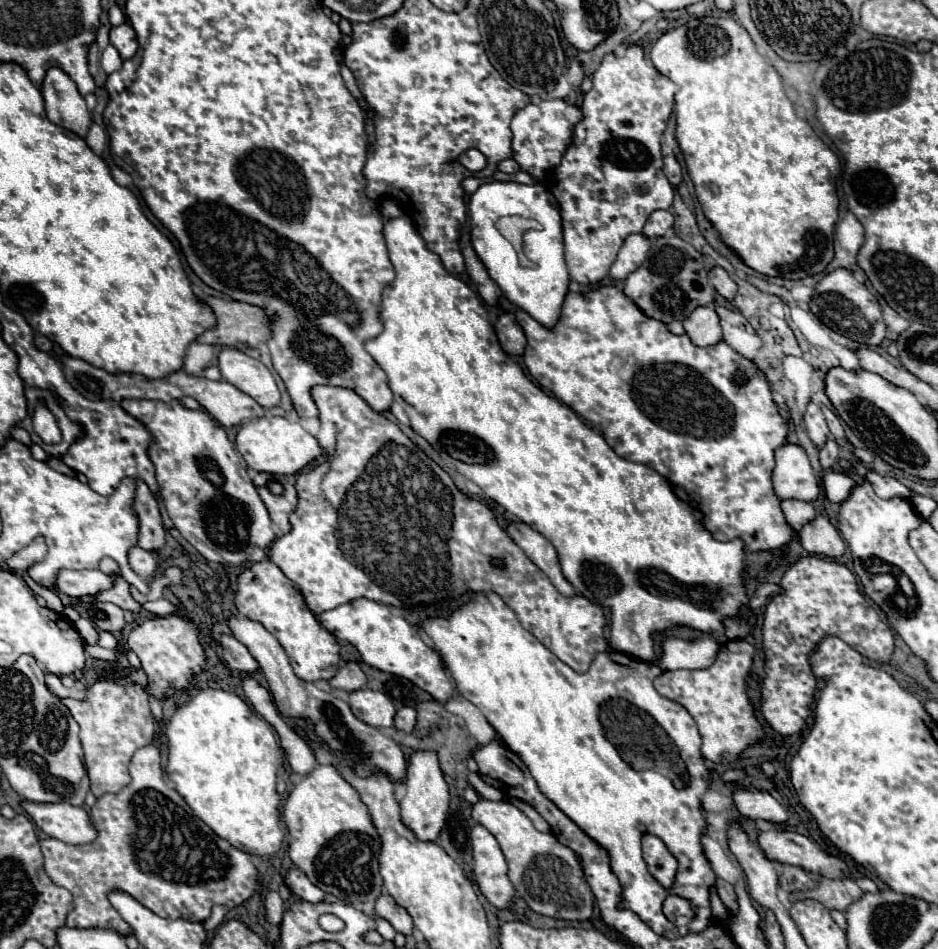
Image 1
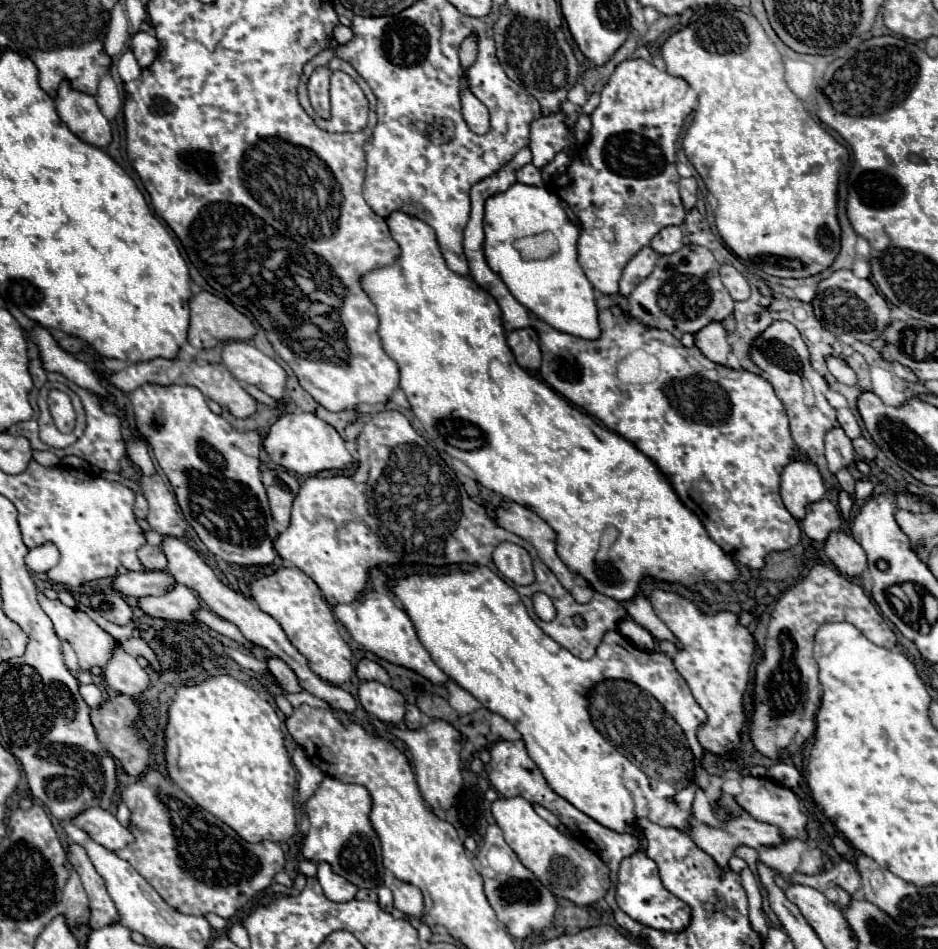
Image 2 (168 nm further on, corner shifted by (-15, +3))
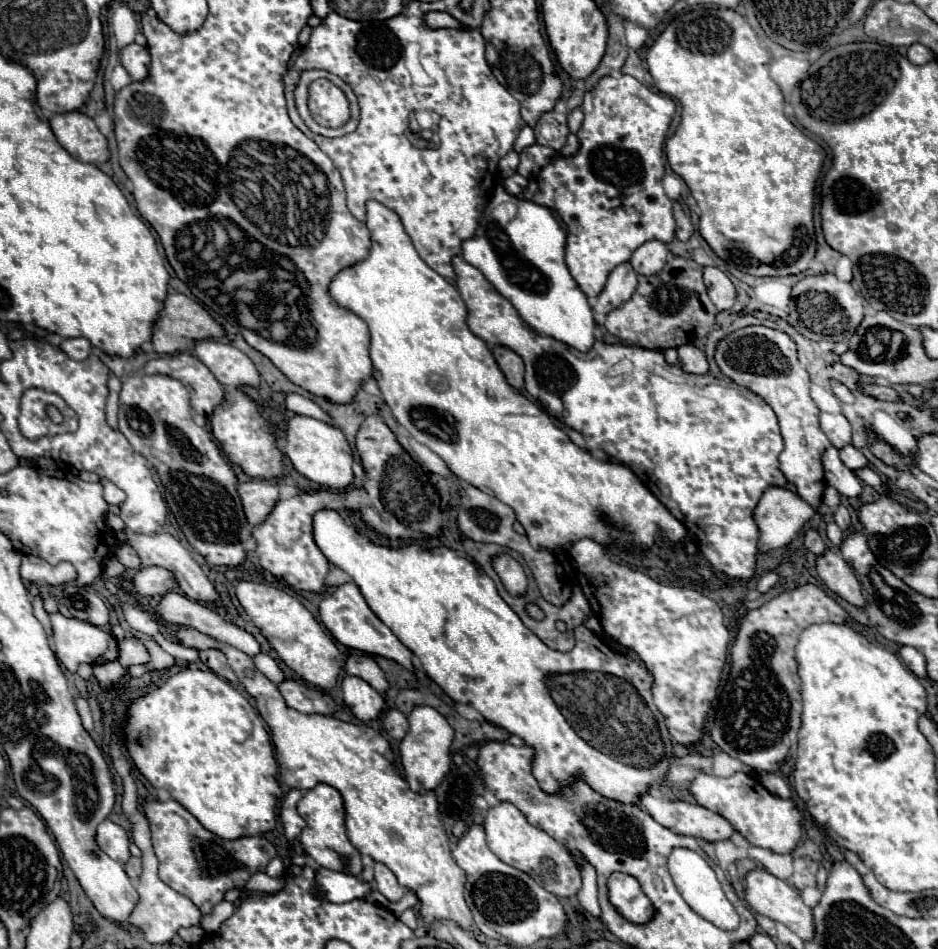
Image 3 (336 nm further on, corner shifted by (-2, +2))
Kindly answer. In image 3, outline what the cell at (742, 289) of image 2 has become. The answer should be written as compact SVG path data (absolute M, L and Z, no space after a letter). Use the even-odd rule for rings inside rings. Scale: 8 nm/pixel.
M703 268L703 282L707 286L707 294L719 312L729 310L735 302L735 286L719 268Z

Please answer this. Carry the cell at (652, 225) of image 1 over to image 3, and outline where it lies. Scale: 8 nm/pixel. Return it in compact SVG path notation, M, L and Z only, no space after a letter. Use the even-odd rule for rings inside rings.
M651 240L633 252L631 266L641 276L653 276L653 274L659 274L663 270L667 256L669 256L667 246L659 244L657 240Z

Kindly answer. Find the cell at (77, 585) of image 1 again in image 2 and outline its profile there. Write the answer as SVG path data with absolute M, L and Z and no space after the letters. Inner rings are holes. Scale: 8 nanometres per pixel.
M128 571L112 579L112 589L124 597L144 597L144 595L162 595L174 583L172 575L164 571Z

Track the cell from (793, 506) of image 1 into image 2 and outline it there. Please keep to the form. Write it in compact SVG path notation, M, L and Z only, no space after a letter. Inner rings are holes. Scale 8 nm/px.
M822 499L822 501L810 503L806 507L806 517L802 519L802 529L810 539L826 541L828 533L838 529L840 525L842 525L842 517L840 517L838 507L832 501Z

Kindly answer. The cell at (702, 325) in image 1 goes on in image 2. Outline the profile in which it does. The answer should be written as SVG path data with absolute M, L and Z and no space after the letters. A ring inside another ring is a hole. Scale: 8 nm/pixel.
M712 321L696 333L696 347L700 347L700 351L714 363L726 363L726 357L732 351L726 337L722 321Z

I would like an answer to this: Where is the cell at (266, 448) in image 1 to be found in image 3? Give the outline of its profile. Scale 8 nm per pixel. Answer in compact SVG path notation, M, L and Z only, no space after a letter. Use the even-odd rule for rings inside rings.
M295 416L287 424L287 446L285 454L291 458L295 470L309 478L311 482L333 488L333 490L343 490L353 482L353 452L349 448L347 438L337 426L331 426L327 422L309 418L309 416Z

